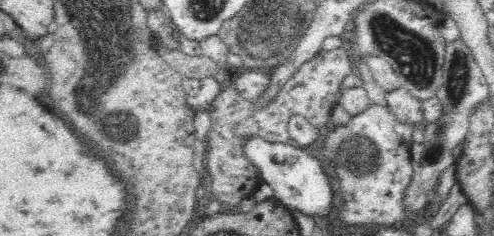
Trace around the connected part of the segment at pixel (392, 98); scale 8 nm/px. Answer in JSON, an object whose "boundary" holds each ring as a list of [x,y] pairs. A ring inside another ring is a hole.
{"boundary":[[[399,86],[390,91],[385,91],[385,102],[387,102],[389,112],[398,121],[410,122],[417,128],[424,122],[421,100],[405,90],[405,87]]]}

